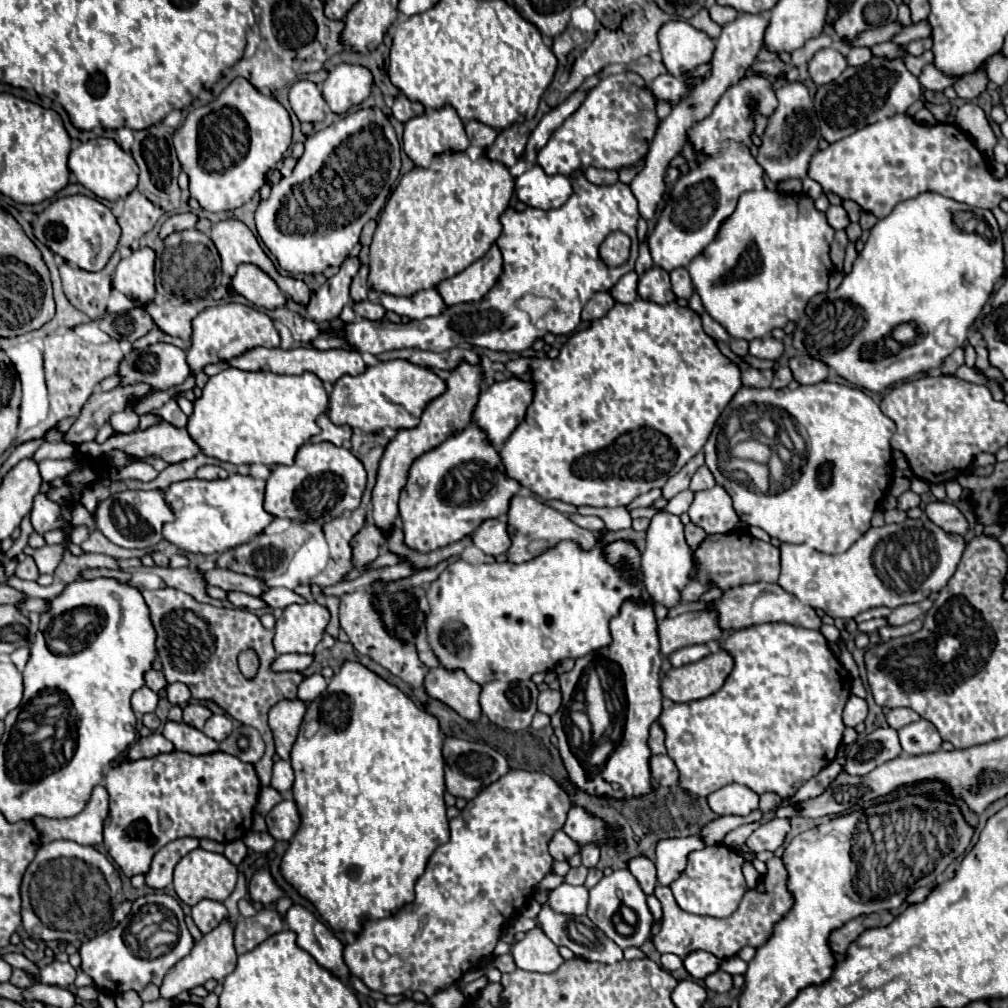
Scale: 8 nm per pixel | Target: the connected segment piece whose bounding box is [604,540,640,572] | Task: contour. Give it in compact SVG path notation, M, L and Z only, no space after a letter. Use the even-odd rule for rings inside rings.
M618 540L618 542L608 544L604 550L606 550L606 556L608 556L610 562L618 562L620 558L626 558L632 564L632 572L638 570L638 566L640 566L640 552L634 548L632 542Z

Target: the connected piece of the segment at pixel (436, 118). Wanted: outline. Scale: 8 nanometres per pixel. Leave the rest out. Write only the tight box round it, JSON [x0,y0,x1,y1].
[402,106,470,168]

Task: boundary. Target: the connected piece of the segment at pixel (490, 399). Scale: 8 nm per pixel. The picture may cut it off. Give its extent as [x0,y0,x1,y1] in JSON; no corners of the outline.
[474,376,534,446]

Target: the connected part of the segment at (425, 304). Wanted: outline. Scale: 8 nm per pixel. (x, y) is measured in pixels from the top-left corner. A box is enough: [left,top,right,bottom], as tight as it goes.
[378,288,446,320]

